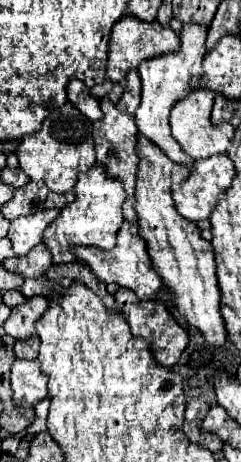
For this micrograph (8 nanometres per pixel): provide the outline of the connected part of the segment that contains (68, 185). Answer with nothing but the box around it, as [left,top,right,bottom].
[16,102,96,192]

